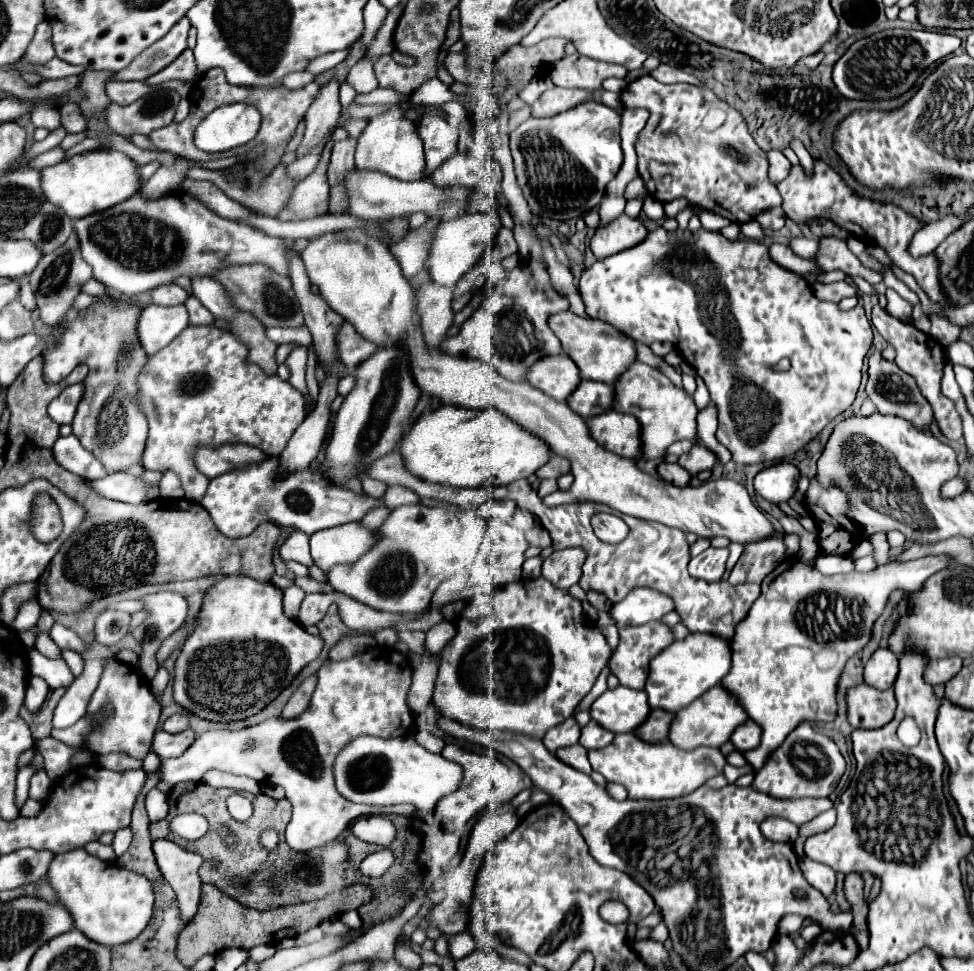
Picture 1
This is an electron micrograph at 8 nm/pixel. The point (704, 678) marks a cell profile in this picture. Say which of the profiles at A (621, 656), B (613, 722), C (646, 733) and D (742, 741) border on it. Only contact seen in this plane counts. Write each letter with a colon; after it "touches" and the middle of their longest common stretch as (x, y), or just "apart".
A: touches (649, 664)
B: touches (647, 700)
C: touches (663, 709)
D: apart

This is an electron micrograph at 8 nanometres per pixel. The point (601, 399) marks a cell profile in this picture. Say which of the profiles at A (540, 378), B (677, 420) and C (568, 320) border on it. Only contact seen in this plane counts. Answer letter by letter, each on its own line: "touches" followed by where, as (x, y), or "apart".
A: touches (575, 389)
B: touches (614, 396)
C: touches (599, 381)

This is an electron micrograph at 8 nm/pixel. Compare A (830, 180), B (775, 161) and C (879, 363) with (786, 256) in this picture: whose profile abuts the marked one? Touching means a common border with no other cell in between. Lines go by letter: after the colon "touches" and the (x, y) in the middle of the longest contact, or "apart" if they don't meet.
A: apart
B: apart
C: apart

